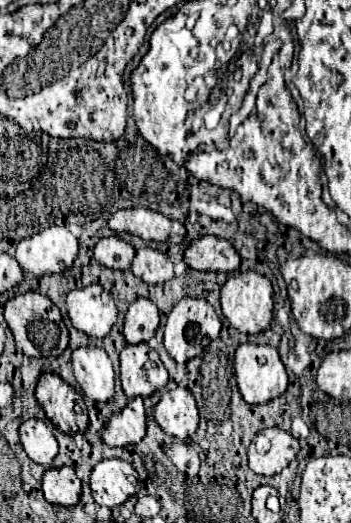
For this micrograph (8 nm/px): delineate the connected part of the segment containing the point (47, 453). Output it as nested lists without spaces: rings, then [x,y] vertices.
[[[30,417],[20,425],[20,441],[24,445],[26,455],[34,463],[50,465],[50,461],[58,453],[58,443],[56,437],[52,435],[52,429],[42,419],[36,417]]]

